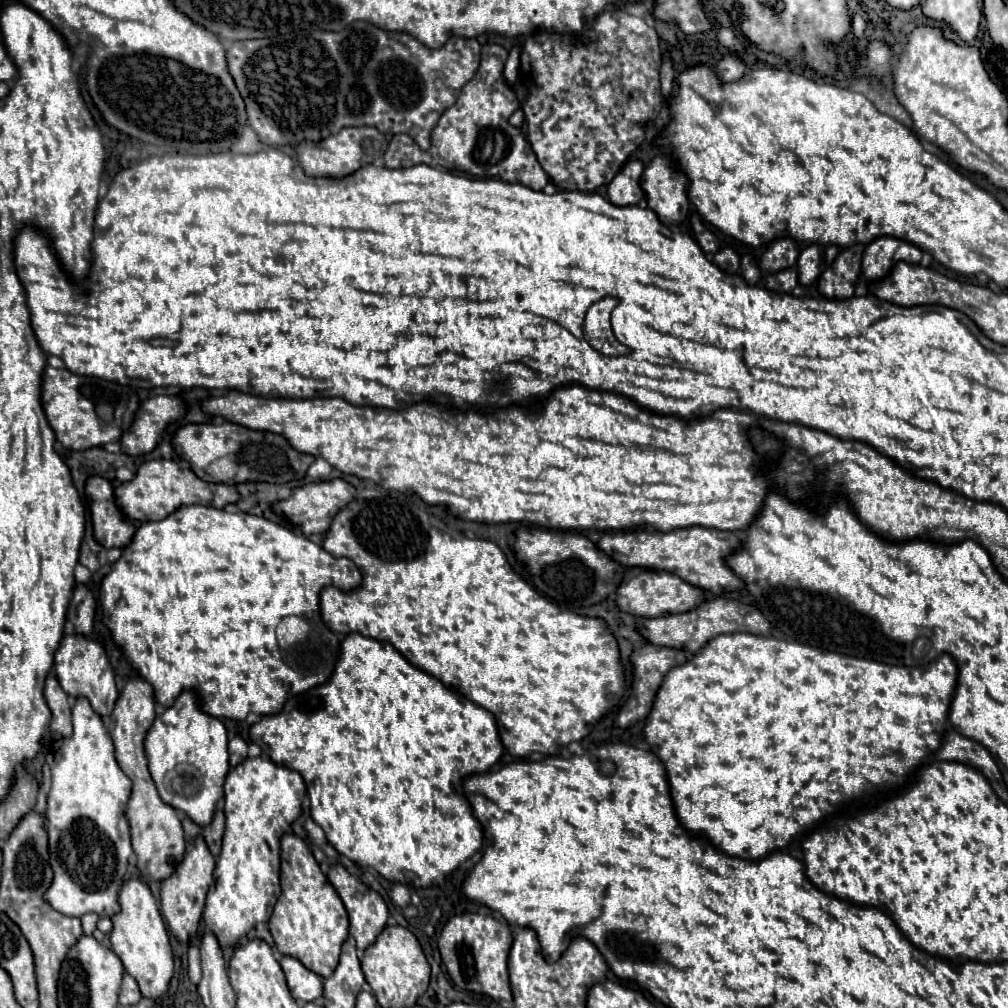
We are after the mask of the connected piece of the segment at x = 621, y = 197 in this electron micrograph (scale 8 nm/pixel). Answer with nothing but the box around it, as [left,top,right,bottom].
[608,160,644,206]

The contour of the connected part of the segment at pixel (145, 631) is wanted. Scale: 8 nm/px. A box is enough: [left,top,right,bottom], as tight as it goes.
[100,504,362,720]

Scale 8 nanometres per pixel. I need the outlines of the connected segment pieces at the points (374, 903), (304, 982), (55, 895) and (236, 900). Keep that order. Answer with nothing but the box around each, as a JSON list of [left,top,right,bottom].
[[328,864,388,950],[280,956,322,1002],[46,698,132,918],[204,756,306,946]]

